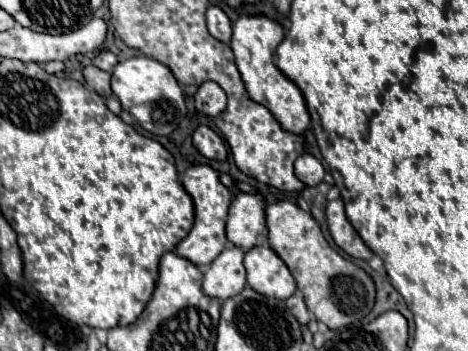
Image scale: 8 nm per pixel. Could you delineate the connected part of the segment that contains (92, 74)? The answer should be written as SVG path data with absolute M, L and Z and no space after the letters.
M87 65L87 67L83 69L83 77L85 77L85 81L89 83L89 87L95 89L101 97L111 97L111 95L113 95L111 85L109 85L111 73L101 71L101 69L93 67L93 65Z

